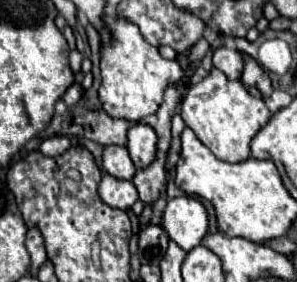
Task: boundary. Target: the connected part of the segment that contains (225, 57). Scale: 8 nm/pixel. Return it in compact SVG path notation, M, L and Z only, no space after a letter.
M217 48L213 52L213 64L215 68L219 68L227 78L233 80L241 80L241 70L243 70L243 54L237 50L229 50L229 48Z

